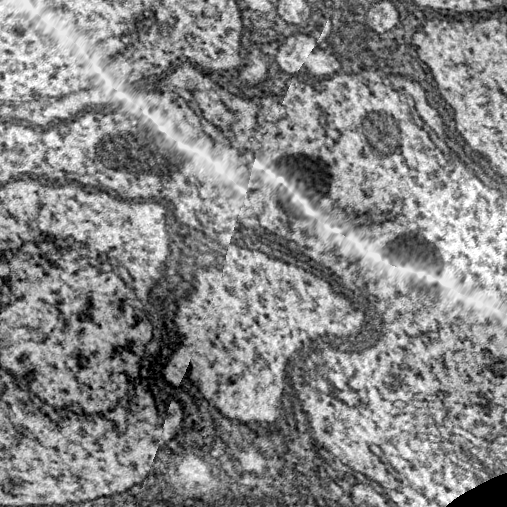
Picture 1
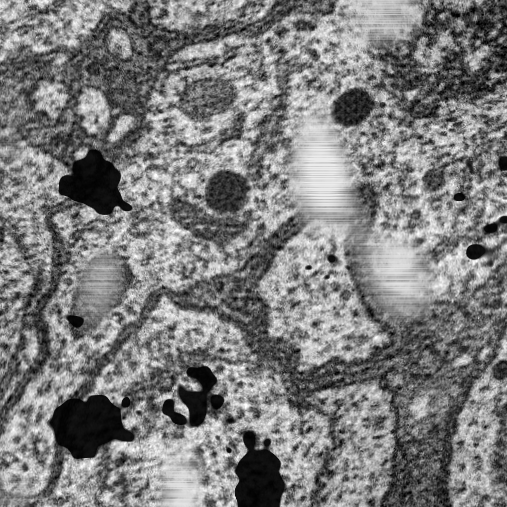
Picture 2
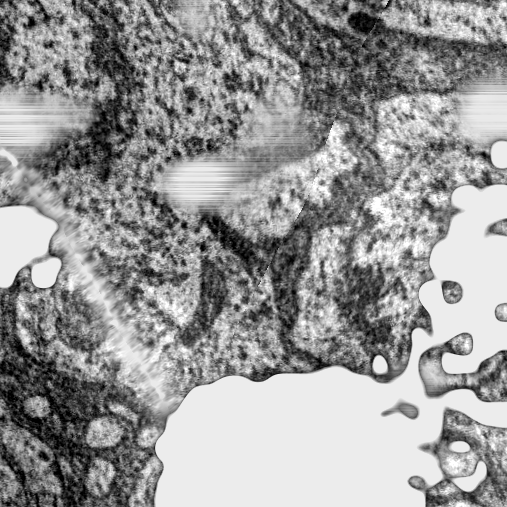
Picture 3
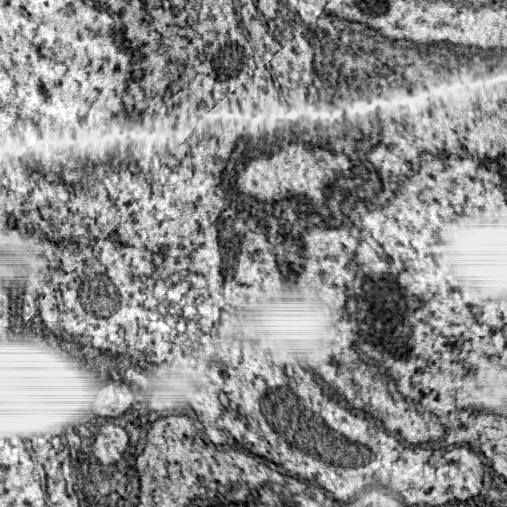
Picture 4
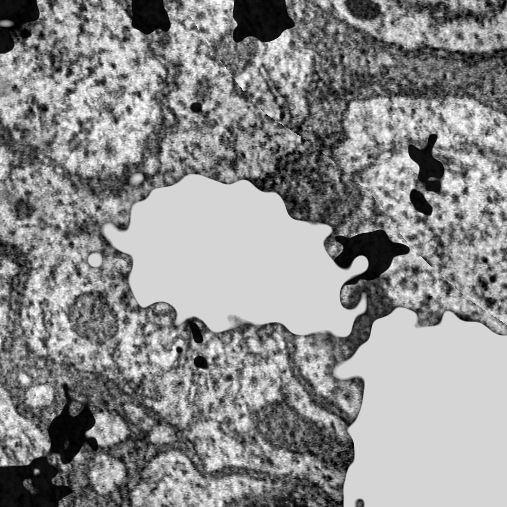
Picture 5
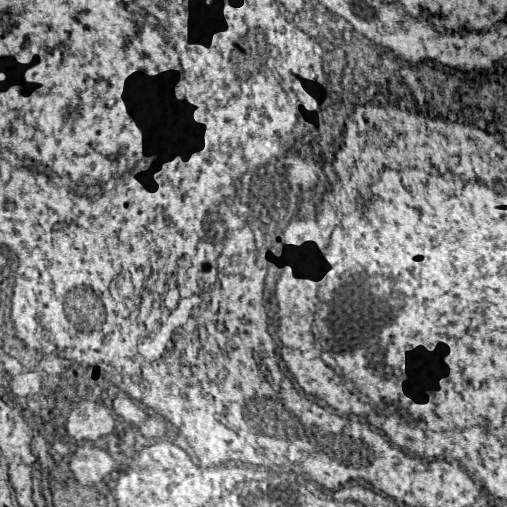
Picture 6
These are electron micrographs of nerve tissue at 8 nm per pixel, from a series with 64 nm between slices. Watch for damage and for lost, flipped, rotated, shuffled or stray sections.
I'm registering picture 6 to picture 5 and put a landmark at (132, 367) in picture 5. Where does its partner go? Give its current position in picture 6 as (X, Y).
(120, 355)

